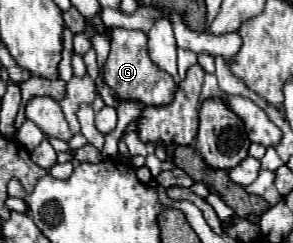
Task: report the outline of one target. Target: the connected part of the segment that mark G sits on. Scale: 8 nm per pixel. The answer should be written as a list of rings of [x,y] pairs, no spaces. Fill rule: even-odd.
[[[112,29],[112,49],[104,63],[104,83],[116,91],[120,101],[140,101],[144,105],[168,105],[174,99],[176,83],[170,73],[156,67],[148,55],[148,37],[142,31]]]

